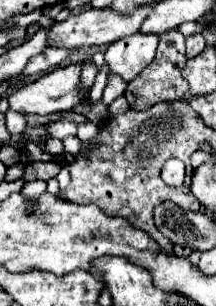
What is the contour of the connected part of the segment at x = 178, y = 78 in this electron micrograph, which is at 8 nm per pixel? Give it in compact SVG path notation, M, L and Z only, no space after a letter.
M176 29L166 31L164 35L160 35L160 43L158 43L158 51L154 61L134 79L128 83L126 87L126 99L130 103L130 107L134 111L144 111L160 101L172 101L172 99L180 99L188 93L186 81L182 77L182 67L186 63L186 55L184 55L184 35L178 33Z

